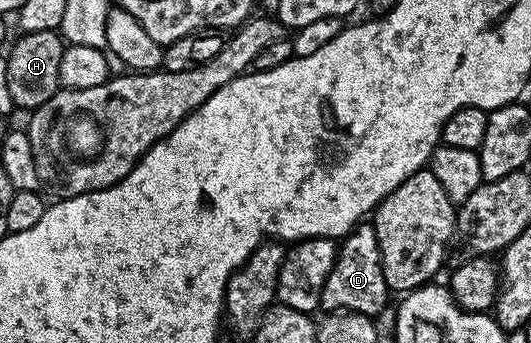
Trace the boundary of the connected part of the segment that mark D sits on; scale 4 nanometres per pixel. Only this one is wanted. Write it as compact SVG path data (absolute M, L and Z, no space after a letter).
M371 223L357 225L347 236L340 238L337 247L335 267L323 283L321 309L330 313L361 313L365 317L380 318L383 310L390 304L391 290L387 287L383 275L383 263L379 251L379 239Z

